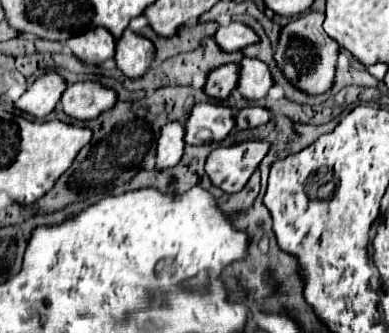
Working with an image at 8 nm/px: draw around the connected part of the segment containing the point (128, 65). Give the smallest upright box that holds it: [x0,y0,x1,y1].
[114,30,156,78]

